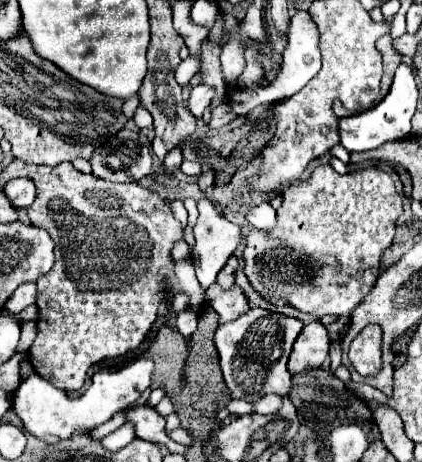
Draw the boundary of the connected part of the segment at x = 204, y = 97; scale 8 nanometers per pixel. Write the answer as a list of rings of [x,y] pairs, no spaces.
[[[197,85],[191,91],[191,97],[189,97],[189,111],[195,117],[201,117],[201,113],[205,111],[205,107],[211,105],[213,95],[215,95],[215,89],[213,87],[209,87],[209,85]]]

